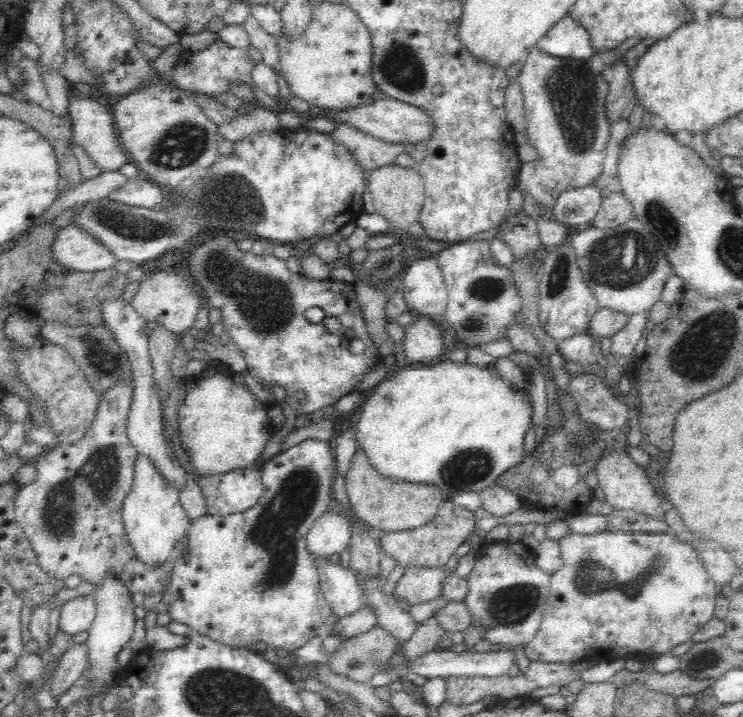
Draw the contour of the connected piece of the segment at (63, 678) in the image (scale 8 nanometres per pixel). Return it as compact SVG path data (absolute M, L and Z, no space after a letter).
M71 643L61 656L59 665L50 677L52 697L60 697L78 678L85 674L88 664L88 647L86 644Z

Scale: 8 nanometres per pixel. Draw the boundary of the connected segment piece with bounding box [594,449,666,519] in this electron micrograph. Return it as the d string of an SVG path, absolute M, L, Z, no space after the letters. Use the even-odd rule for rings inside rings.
M610 449L606 451L595 464L597 476L597 485L604 492L604 500L612 507L612 510L629 510L634 511L638 515L646 515L650 518L663 519L665 509L662 508L658 496L644 467L635 463L626 451L617 451Z

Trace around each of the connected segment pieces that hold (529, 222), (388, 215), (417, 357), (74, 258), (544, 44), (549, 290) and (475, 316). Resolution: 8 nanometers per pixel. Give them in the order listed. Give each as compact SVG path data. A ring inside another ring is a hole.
M524 210L517 213L509 211L506 215L499 226L494 228L497 230L494 239L498 238L506 242L516 259L522 261L529 253L546 248L540 243L536 220Z
M396 164L382 166L368 173L367 185L371 192L375 213L384 216L398 235L405 231L409 232L410 226L419 222L425 201L425 186L417 167L401 168Z
M415 314L416 322L405 328L404 341L400 353L410 366L430 364L447 355L441 328L436 327L430 318Z
M66 226L50 244L52 261L66 271L95 273L116 265L116 257L90 234Z
M569 14L556 22L536 45L552 56L576 60L587 60L595 52L588 31Z
M570 240L551 248L539 270L538 321L544 327L544 335L556 342L586 333L592 316L599 309L598 299L588 289L582 273L576 266L574 247Z
M490 240L452 242L439 251L436 261L449 296L443 316L446 324L454 329L458 343L467 348L508 341L508 329L521 313L523 300L513 271L494 260Z

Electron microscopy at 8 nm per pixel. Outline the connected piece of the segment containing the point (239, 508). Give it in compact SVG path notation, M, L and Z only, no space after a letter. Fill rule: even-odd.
M253 467L208 475L197 484L206 500L206 513L214 516L245 511L254 506L263 493L261 469Z

